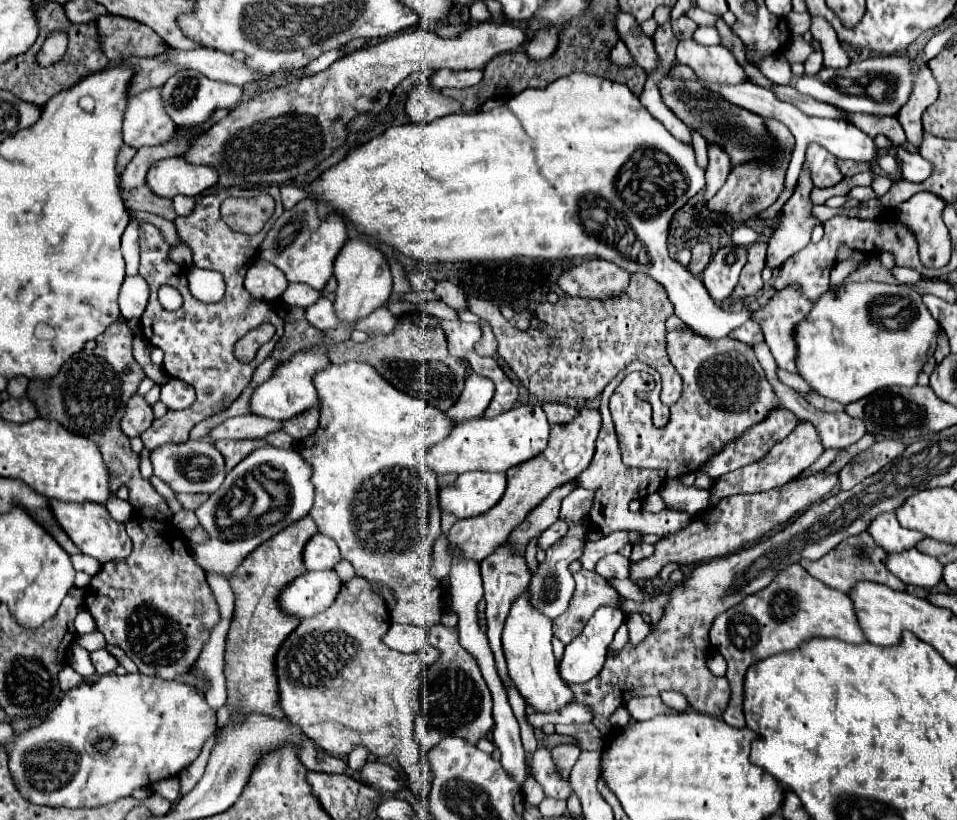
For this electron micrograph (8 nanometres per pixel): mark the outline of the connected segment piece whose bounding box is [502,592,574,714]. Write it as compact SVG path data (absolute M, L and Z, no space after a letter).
M522 592L518 600L512 604L510 616L506 618L506 626L502 632L502 648L508 664L508 674L526 704L540 714L558 712L560 708L574 702L572 690L566 682L560 680L558 662L552 654L552 620L534 612L528 600L528 592Z

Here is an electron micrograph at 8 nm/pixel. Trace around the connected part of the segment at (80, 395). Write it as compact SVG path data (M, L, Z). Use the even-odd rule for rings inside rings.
M116 320L112 326L106 328L104 334L96 338L94 350L82 350L80 354L72 356L72 360L62 366L62 372L58 372L58 376L52 378L50 384L42 384L40 380L28 382L26 394L28 398L32 398L38 416L56 420L70 432L96 442L110 470L112 494L116 494L120 486L126 486L130 490L128 502L136 512L154 520L170 520L172 510L168 502L152 488L150 480L140 476L138 454L132 452L128 436L124 436L124 432L120 430L124 406L128 398L138 390L138 384L144 380L144 376L146 374L142 366L132 356L132 332L126 322ZM126 366L130 368L130 374L124 372Z

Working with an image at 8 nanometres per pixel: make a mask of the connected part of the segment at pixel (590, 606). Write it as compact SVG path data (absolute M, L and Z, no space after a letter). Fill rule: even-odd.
M580 570L574 574L576 590L570 600L568 610L554 620L554 636L560 638L564 644L570 644L582 630L584 624L592 618L592 614L600 606L618 606L620 594L596 572Z

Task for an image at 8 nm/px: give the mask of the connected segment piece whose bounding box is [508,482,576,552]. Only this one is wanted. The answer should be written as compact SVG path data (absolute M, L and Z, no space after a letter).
M568 482L568 484L552 490L550 496L546 496L546 498L524 518L524 522L522 522L516 530L512 530L508 542L510 542L516 550L524 552L526 544L530 542L530 538L540 536L540 532L544 532L548 526L552 526L552 524L558 520L560 502L562 502L562 498L566 498L574 488L576 488L576 482Z

